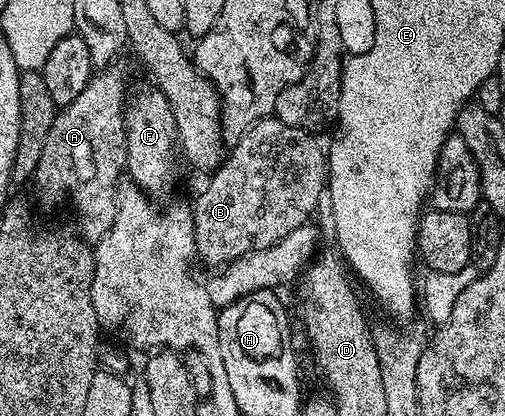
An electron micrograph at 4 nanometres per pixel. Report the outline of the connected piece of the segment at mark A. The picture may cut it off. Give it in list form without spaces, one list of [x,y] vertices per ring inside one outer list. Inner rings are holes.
[[[119,65],[105,66],[93,73],[82,93],[69,106],[57,109],[34,179],[36,194],[46,205],[60,206],[72,198],[80,221],[79,237],[89,244],[99,242],[114,224],[116,191],[128,164],[124,131],[124,89],[128,82]]]

